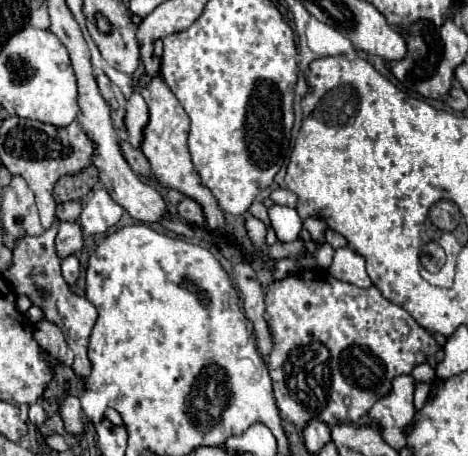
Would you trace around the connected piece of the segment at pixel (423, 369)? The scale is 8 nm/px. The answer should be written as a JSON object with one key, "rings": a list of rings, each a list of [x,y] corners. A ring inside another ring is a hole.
{"rings":[[[420,363],[418,367],[414,367],[412,377],[414,377],[416,381],[424,381],[424,383],[430,383],[430,381],[434,381],[434,379],[436,379],[434,369],[432,369],[428,363]]]}

